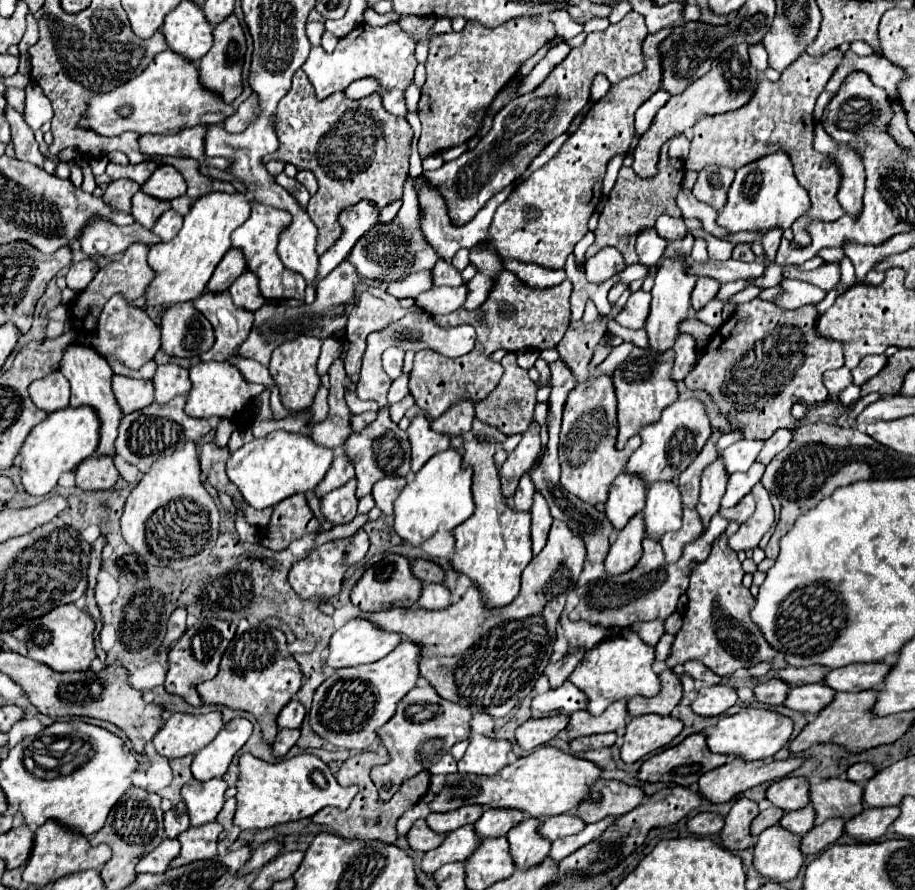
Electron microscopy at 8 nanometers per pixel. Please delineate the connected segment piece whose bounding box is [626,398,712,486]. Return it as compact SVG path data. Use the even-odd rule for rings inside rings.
M694 398L678 400L662 412L660 422L648 424L646 428L640 430L642 446L630 456L630 460L626 464L626 472L638 474L646 486L650 486L658 480L662 480L662 482L676 480L692 464L692 460L700 454L700 450L704 448L710 434L712 434L712 428L710 428L708 416L704 412L704 404Z

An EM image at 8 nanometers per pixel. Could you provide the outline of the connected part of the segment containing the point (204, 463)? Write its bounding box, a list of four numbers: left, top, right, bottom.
[200,444,242,502]

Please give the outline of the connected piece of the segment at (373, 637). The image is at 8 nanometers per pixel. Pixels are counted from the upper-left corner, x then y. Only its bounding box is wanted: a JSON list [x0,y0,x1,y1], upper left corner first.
[324,618,400,668]

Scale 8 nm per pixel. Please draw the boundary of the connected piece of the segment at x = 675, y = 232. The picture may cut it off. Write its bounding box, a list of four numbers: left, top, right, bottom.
[656,216,686,240]

